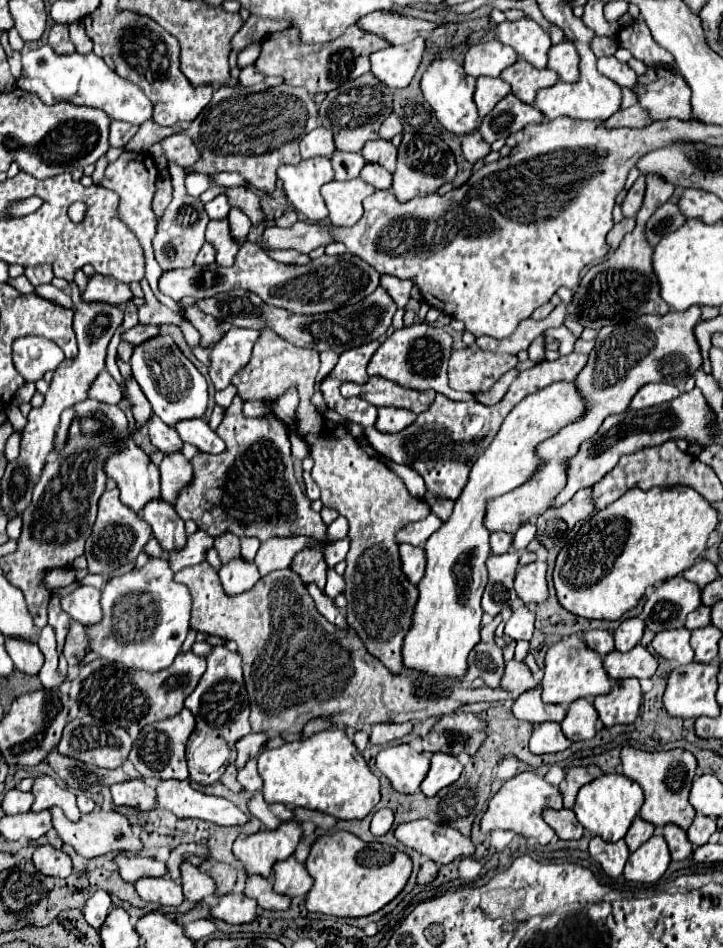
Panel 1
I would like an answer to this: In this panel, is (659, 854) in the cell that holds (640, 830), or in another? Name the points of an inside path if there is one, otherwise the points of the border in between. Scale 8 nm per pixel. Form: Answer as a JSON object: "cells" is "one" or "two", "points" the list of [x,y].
{"cells":"two","points":[[630,852],[636,851],[638,849],[638,846],[645,844],[645,841],[648,841],[656,833],[657,829]]}

